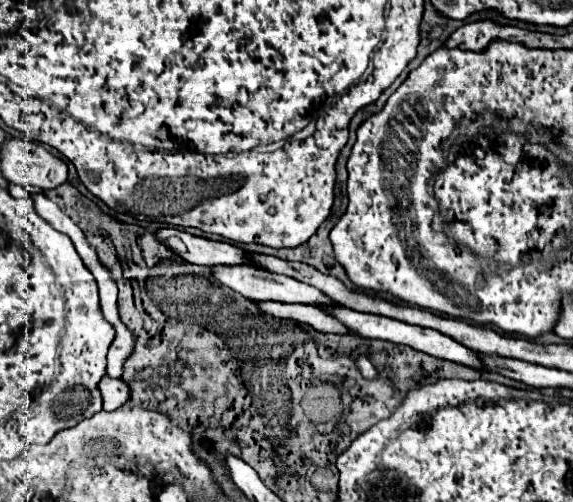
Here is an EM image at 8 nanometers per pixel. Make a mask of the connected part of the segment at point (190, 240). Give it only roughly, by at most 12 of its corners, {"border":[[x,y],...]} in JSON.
{"border":[[179,228],[159,242],[191,264],[249,264],[245,252]]}

